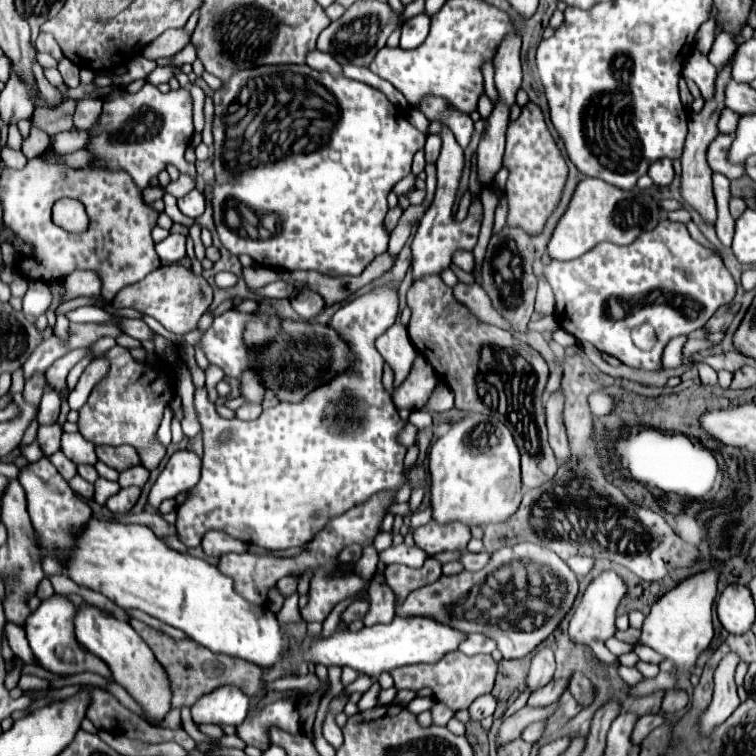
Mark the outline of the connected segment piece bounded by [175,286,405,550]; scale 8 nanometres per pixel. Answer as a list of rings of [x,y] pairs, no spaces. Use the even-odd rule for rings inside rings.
[[[391,286],[375,288],[373,292],[349,302],[349,306],[339,308],[329,326],[337,334],[341,334],[343,342],[355,354],[355,360],[349,364],[349,368],[337,374],[331,382],[311,390],[309,396],[305,396],[301,402],[279,402],[277,406],[263,410],[263,414],[253,422],[221,418],[215,412],[215,406],[209,402],[207,390],[195,390],[195,408],[205,440],[203,470],[201,482],[197,482],[197,486],[187,492],[185,502],[177,506],[175,522],[177,536],[187,548],[197,548],[203,534],[209,530],[227,532],[229,536],[245,544],[255,544],[265,550],[287,550],[293,546],[303,546],[313,538],[315,532],[319,532],[327,524],[329,518],[345,512],[355,504],[365,502],[379,490],[399,490],[403,486],[405,448],[395,438],[405,422],[399,418],[389,392],[383,388],[383,358],[375,348],[375,338],[395,324],[397,312],[397,292]],[[221,436],[227,436],[227,440],[221,442]]]

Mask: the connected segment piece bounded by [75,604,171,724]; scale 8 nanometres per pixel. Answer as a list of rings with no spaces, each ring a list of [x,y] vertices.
[[[83,604],[75,616],[75,638],[95,656],[105,660],[111,668],[113,678],[121,684],[133,700],[143,708],[149,724],[159,724],[167,712],[171,710],[171,684],[165,668],[157,662],[151,648],[137,636],[137,632],[127,622],[119,622],[113,616],[103,616],[103,612],[95,606]]]

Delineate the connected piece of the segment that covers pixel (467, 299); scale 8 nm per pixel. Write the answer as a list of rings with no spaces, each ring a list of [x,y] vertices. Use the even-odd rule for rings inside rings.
[[[457,282],[457,286],[453,286],[453,294],[459,302],[465,302],[477,314],[477,318],[485,320],[487,324],[495,324],[495,326],[509,330],[509,324],[505,324],[505,320],[499,316],[499,312],[493,310],[489,296],[477,282],[473,282],[473,284]]]

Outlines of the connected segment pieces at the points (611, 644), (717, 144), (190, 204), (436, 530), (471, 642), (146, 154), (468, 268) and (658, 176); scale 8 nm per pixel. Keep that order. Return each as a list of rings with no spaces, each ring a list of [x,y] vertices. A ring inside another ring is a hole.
[[[613,636],[606,640],[605,645],[610,650],[611,653],[619,657],[622,654],[633,651],[636,644],[628,644],[628,643],[622,642]]]
[[[719,134],[707,152],[707,162],[711,170],[725,174],[729,180],[741,178],[745,174],[745,164],[729,162],[729,148],[733,140],[735,140],[735,134]]]
[[[195,188],[179,198],[179,210],[189,218],[199,218],[205,210],[205,196]]]
[[[431,520],[427,526],[415,528],[413,538],[421,550],[433,556],[447,550],[465,550],[467,542],[471,540],[471,532],[469,528],[463,528],[463,524],[441,526]]]
[[[469,634],[469,638],[459,646],[461,652],[465,652],[467,656],[473,654],[491,654],[497,648],[495,640],[483,636],[483,634]]]
[[[145,82],[145,86],[135,94],[115,90],[103,104],[103,114],[99,120],[101,122],[91,128],[89,146],[89,150],[97,156],[95,166],[125,170],[133,176],[139,188],[147,188],[149,180],[169,162],[175,164],[181,174],[196,179],[195,164],[183,158],[187,142],[193,136],[193,98],[189,88],[161,94],[153,84]]]
[[[457,250],[453,254],[453,262],[463,268],[465,272],[473,272],[473,266],[475,266],[475,258],[473,258],[473,252],[467,252],[467,250]]]
[[[661,158],[661,160],[653,162],[651,168],[649,168],[649,176],[653,178],[655,184],[669,186],[669,182],[673,180],[673,160],[671,158]]]

